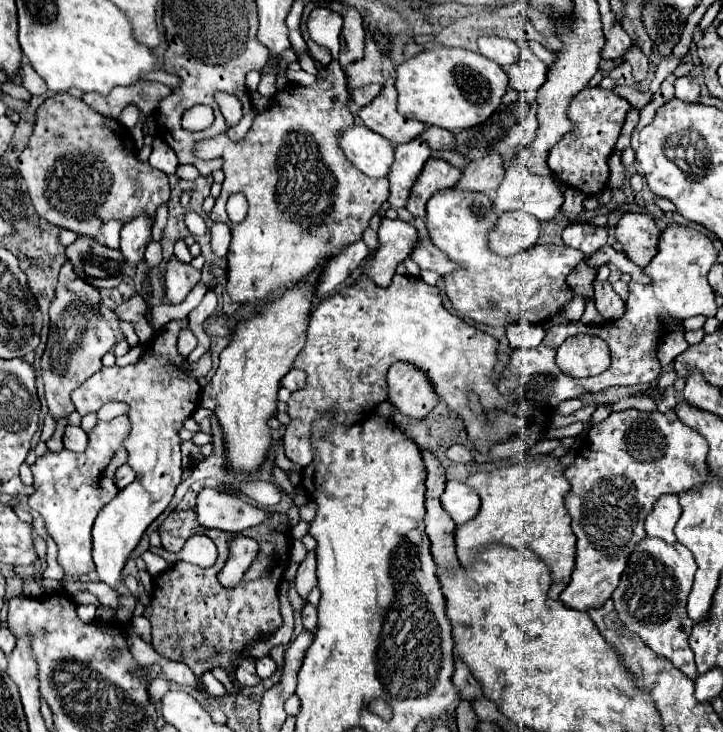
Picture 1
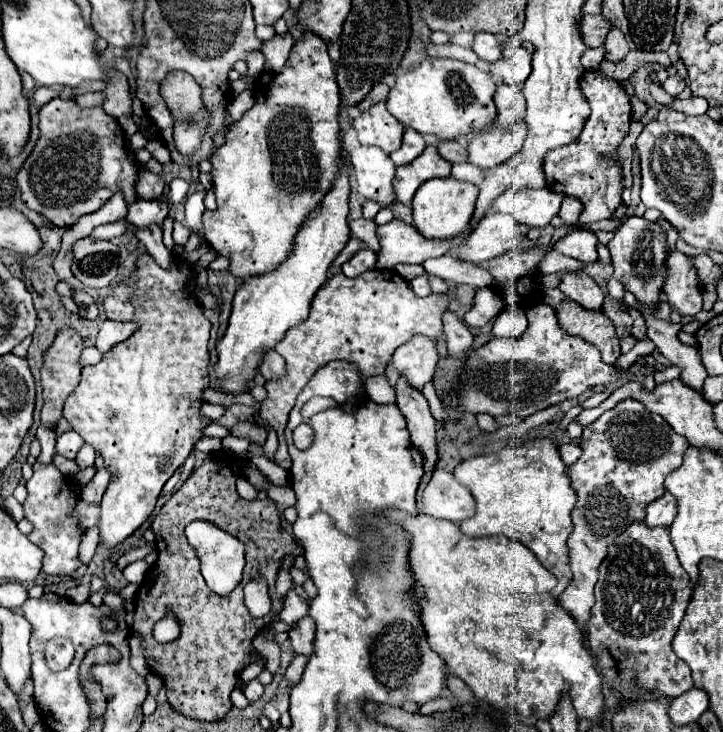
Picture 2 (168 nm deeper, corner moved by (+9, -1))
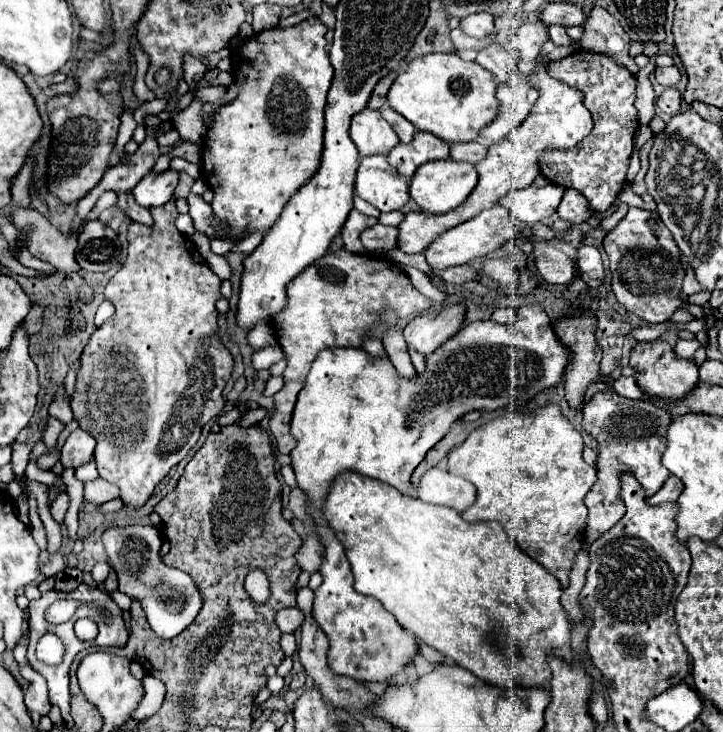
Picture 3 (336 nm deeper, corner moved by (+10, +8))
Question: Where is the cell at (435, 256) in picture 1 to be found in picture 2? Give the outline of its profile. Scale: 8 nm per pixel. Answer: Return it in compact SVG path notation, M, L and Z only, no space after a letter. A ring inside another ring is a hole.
M448 254L426 260L424 268L428 274L434 274L446 282L452 280L454 284L470 284L474 288L490 288L494 284L492 274L486 272L484 268L478 268L476 264L470 262L462 262Z

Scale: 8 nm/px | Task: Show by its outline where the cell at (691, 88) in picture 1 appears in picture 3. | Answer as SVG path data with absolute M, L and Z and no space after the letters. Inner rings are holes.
M673 65L673 67L657 67L655 77L657 77L657 83L661 83L663 87L675 87L681 75L679 75L679 69Z

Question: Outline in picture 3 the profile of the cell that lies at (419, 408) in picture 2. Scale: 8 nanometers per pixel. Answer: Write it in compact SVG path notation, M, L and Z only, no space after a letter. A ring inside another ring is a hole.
M389 329L383 337L383 345L385 345L385 351L389 355L389 361L393 363L393 367L397 369L397 373L403 377L403 379L415 379L415 367L411 365L411 359L409 359L409 351L407 351L407 343L403 339L403 333L401 329Z

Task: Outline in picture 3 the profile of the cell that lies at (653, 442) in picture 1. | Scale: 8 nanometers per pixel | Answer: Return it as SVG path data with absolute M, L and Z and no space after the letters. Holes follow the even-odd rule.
M613 391L595 393L593 399L583 407L583 429L599 443L597 455L597 481L585 495L585 505L589 509L587 523L585 523L585 549L605 531L609 531L623 515L625 505L621 503L621 475L633 473L645 495L651 497L661 489L669 471L661 465L661 455L667 447L665 435L671 423L671 415L647 401L641 399L625 399Z

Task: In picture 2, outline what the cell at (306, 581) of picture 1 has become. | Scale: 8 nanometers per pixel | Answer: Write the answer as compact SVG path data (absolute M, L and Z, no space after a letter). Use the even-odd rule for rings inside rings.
M294 588L286 594L286 600L284 600L284 610L280 612L280 622L284 624L296 624L300 618L304 618L308 614L308 604L304 598L300 598Z

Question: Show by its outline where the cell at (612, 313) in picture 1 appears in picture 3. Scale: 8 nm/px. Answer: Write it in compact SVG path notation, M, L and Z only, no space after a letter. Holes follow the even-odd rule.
M547 241L533 243L533 257L541 277L551 285L569 285L577 277L575 263Z

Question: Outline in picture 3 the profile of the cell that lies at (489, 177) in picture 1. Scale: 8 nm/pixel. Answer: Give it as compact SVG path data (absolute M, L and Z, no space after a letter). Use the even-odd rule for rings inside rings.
M521 75L511 85L499 85L497 99L501 103L497 117L479 133L479 141L485 143L485 147L499 143L525 121L537 101L537 91L527 85L527 75Z

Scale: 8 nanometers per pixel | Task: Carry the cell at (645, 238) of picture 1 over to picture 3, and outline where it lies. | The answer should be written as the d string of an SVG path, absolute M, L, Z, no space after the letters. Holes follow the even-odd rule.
M631 207L619 225L605 235L603 249L609 257L609 269L613 273L611 287L617 301L647 323L669 321L681 305L679 291L685 267L681 263L681 251L659 213Z

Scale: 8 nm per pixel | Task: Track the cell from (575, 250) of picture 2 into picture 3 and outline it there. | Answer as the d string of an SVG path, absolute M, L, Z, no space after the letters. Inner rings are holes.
M579 245L577 249L577 267L579 275L583 281L587 281L591 287L601 285L605 273L603 273L603 263L601 263L601 253L593 245Z

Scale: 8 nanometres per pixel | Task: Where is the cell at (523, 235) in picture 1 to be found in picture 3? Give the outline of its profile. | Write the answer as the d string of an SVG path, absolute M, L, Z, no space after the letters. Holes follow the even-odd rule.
M499 203L493 205L491 209L481 211L477 217L469 219L467 223L461 223L449 231L445 231L443 235L439 235L429 249L425 251L427 263L433 269L445 269L445 267L453 267L453 265L465 265L469 261L473 261L475 257L485 257L487 253L499 249L503 243L511 241L515 237L515 225L513 225L513 217L509 215L509 211L505 211L505 207L501 207Z

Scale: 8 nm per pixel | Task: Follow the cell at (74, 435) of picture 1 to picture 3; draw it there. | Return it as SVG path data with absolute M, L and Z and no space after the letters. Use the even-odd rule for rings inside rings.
M75 429L67 437L61 449L61 463L65 467L79 467L93 457L93 449L95 449L95 439L87 431Z

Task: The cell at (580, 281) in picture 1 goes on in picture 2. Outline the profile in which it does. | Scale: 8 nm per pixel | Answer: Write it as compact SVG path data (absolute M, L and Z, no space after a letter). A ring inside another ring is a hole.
M556 288L542 292L544 304L552 306L558 316L558 326L568 332L570 336L580 336L586 342L594 344L602 360L606 364L614 364L620 356L620 340L614 332L614 324L602 311L590 311L580 304L574 304L574 300L562 296Z

